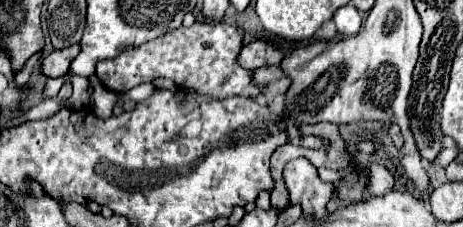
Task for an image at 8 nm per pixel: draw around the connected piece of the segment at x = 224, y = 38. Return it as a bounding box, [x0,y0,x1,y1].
[96,22,260,98]

